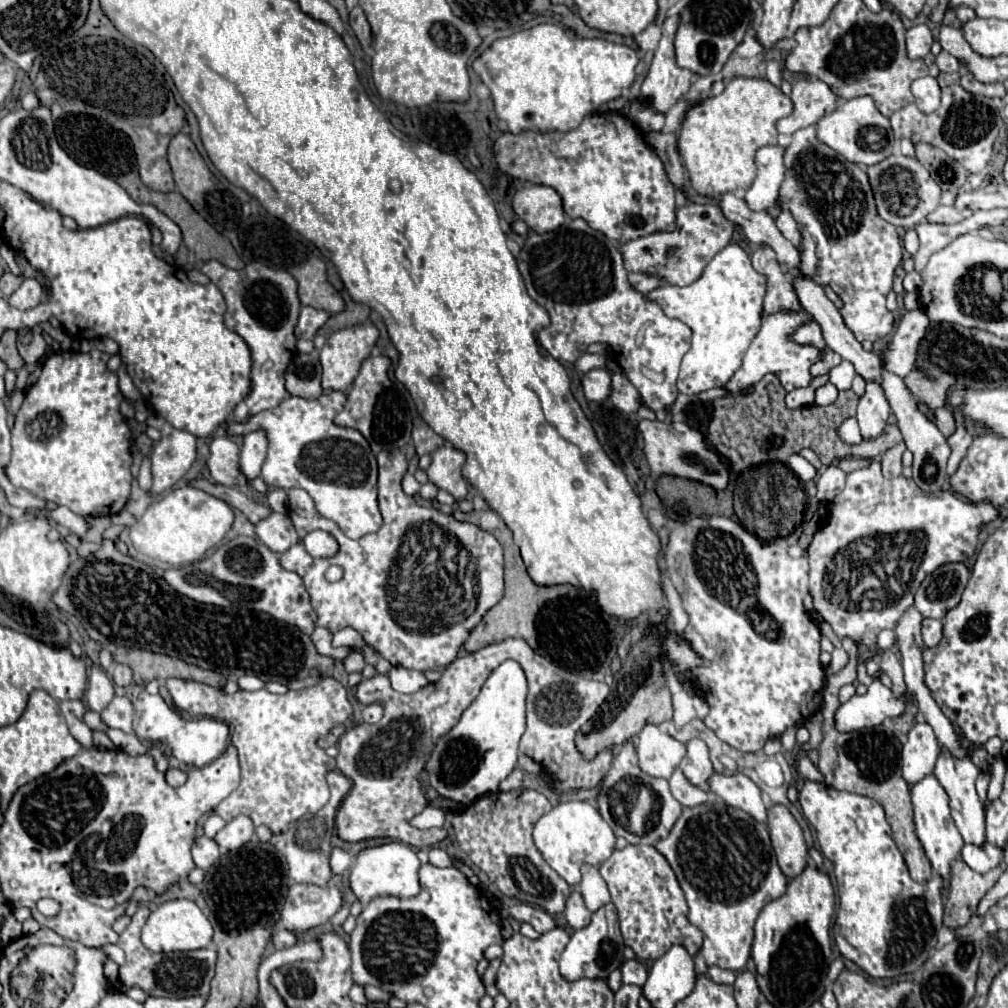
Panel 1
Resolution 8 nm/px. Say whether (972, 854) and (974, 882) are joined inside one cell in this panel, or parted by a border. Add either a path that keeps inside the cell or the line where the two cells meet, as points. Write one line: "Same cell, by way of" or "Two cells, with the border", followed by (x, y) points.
Two cells, with the border (960, 858), (967, 865), (970, 865), (970, 868), (983, 873), (997, 868), (997, 865), (1004, 862)

